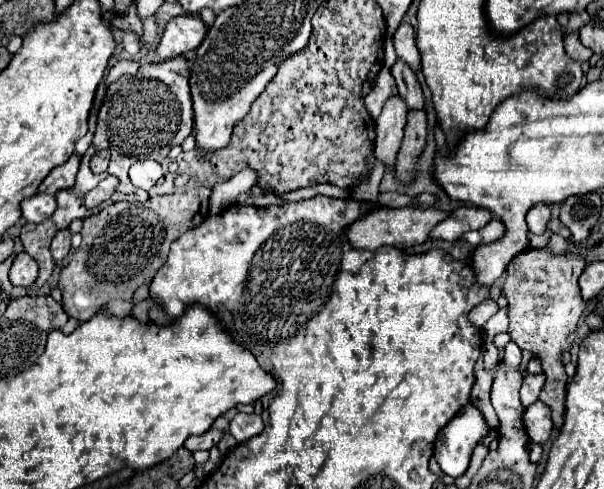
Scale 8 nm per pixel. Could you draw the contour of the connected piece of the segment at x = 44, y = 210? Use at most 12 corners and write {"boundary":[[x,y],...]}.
{"boundary":[[36,194],[22,202],[26,222],[42,222],[56,210],[56,198]]}

